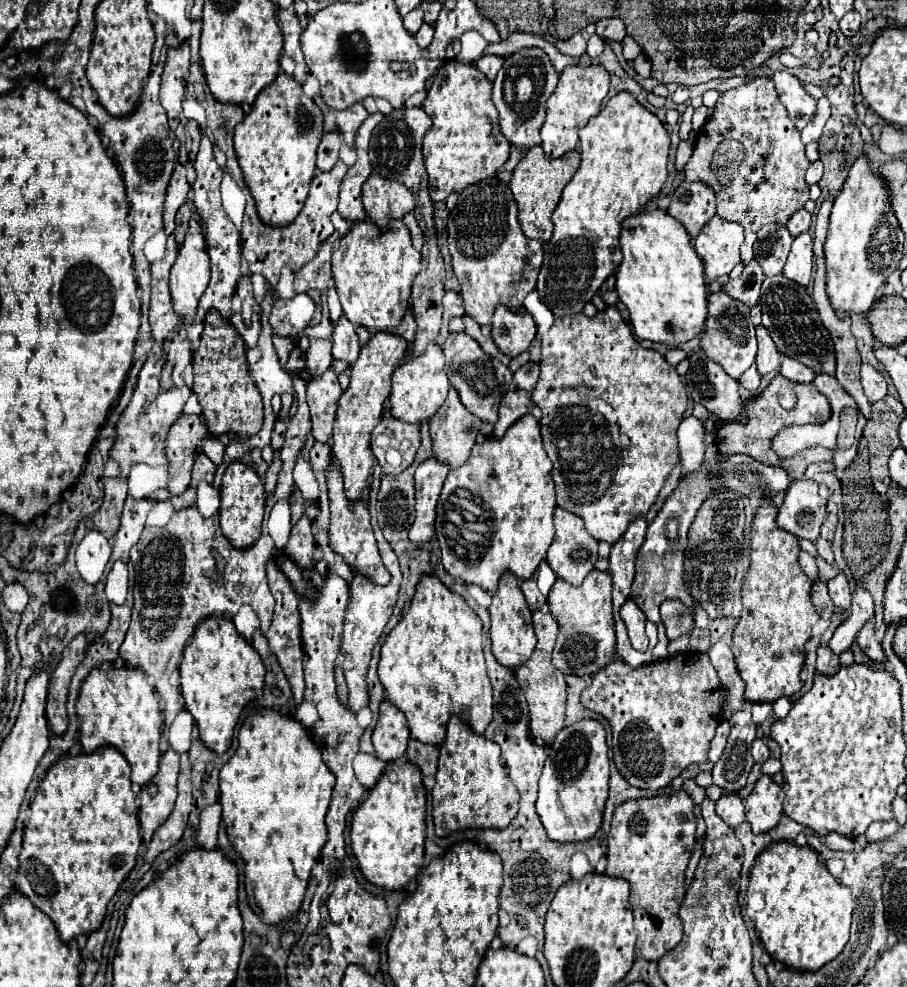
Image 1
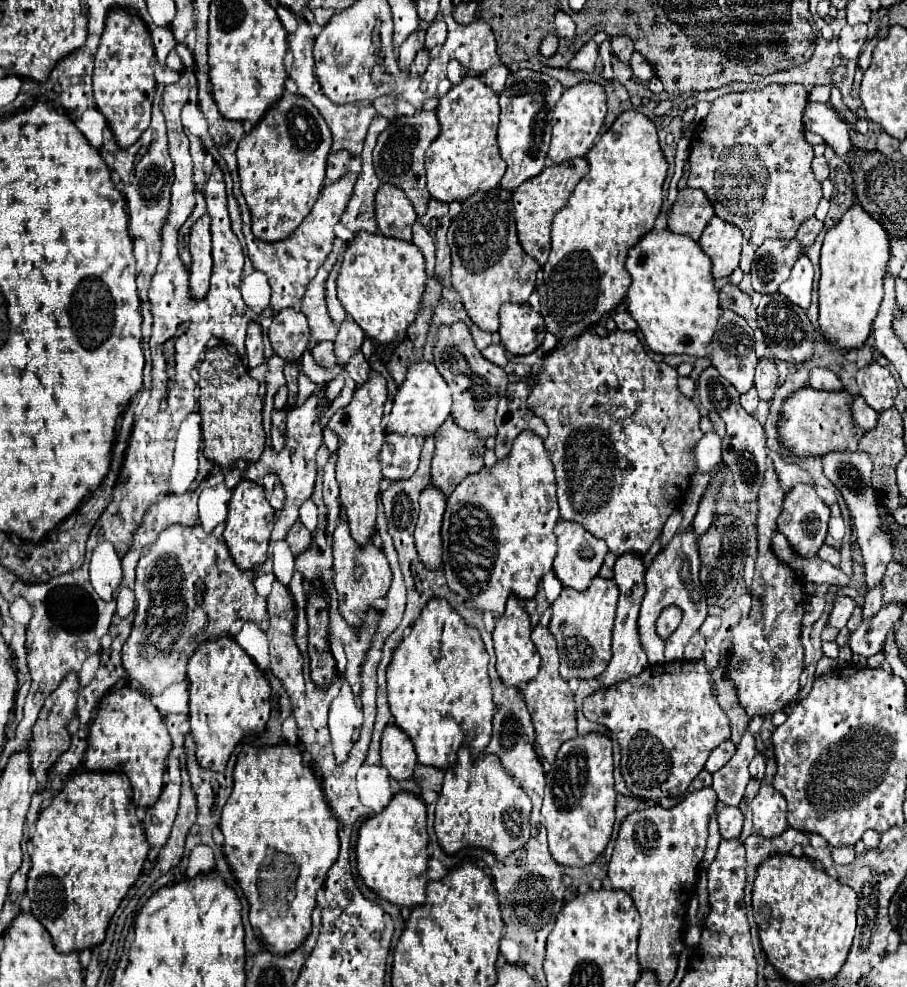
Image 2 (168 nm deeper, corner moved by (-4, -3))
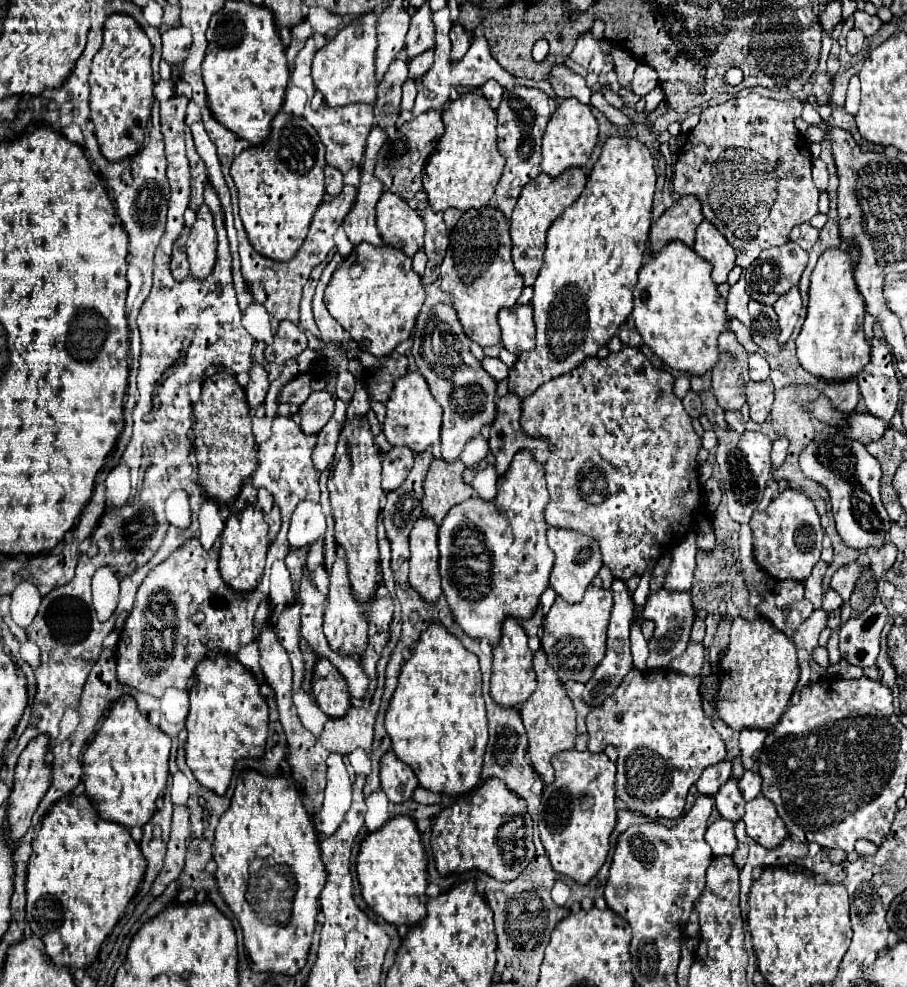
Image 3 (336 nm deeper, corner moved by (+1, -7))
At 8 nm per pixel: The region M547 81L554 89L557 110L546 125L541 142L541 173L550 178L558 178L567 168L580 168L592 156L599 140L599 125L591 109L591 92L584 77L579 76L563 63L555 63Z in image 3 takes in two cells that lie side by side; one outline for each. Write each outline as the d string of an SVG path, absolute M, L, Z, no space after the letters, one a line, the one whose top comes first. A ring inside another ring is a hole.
M555 63L547 81L554 89L555 99L577 98L581 104L591 105L591 92L584 77L579 76L563 63Z
M568 97L557 100L557 110L546 125L541 142L541 173L550 178L558 178L567 168L580 168L592 156L594 146L599 140L599 125L591 105L581 104L577 98Z

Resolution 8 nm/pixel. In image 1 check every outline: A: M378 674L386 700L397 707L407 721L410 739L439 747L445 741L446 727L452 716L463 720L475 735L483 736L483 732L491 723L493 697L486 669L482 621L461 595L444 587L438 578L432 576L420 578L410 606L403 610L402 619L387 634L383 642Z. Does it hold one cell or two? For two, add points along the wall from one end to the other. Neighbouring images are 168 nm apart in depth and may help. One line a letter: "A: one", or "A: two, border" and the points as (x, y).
A: one

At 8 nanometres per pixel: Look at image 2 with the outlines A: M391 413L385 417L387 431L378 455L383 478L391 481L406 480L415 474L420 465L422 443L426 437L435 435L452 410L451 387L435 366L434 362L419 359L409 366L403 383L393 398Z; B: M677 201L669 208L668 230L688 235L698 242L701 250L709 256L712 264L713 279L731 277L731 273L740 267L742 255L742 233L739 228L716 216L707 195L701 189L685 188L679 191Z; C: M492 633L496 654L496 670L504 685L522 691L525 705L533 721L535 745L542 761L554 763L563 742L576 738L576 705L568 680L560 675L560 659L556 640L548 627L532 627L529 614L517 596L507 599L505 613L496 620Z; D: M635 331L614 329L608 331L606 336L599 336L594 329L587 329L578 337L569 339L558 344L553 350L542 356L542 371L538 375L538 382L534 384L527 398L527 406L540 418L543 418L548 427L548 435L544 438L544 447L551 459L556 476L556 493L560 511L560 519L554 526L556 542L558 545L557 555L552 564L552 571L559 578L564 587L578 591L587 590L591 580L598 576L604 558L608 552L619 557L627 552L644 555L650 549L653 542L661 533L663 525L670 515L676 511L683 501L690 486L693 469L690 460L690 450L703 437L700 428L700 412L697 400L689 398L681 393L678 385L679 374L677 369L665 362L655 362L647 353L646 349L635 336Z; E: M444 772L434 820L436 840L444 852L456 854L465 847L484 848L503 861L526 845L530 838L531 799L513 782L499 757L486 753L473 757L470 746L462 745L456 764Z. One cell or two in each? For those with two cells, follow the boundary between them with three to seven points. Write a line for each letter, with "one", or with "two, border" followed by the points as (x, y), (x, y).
A: two, border (387, 432), (395, 431), (402, 435), (414, 435), (422, 440)
B: two, border (715, 215), (702, 230), (698, 241)
C: two, border (533, 627), (530, 639), (539, 654), (539, 667), (536, 675), (521, 689)
D: two, border (560, 519), (580, 523), (594, 535), (601, 538), (610, 551)
E: one

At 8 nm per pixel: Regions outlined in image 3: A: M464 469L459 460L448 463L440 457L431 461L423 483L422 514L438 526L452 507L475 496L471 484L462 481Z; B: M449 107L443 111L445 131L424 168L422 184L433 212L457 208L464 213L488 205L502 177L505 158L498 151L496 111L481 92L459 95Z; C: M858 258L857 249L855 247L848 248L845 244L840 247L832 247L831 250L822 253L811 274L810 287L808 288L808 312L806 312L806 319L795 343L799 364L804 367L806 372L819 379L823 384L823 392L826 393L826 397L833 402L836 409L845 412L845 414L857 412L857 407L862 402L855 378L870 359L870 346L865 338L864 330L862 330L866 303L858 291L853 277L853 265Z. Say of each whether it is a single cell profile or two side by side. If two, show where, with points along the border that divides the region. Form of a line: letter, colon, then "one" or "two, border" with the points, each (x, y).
A: one
B: one
C: two, border (854, 379), (841, 382), (825, 382), (823, 384)

